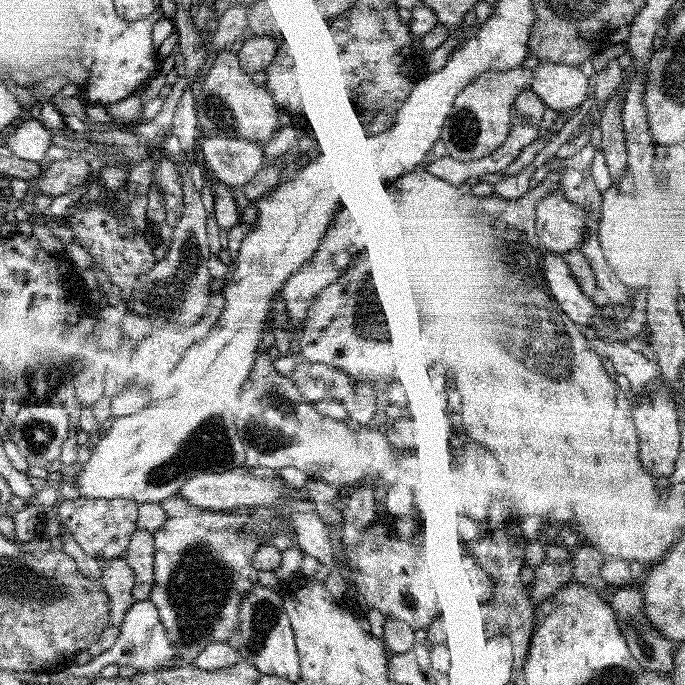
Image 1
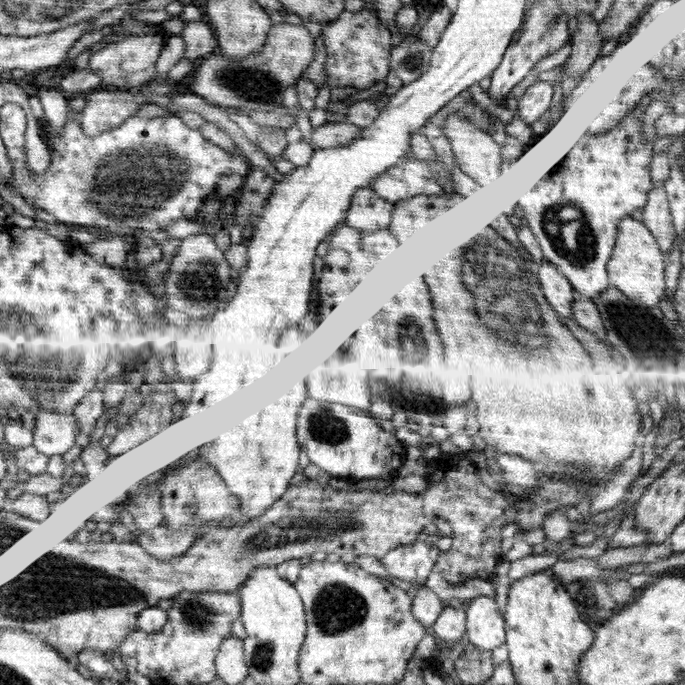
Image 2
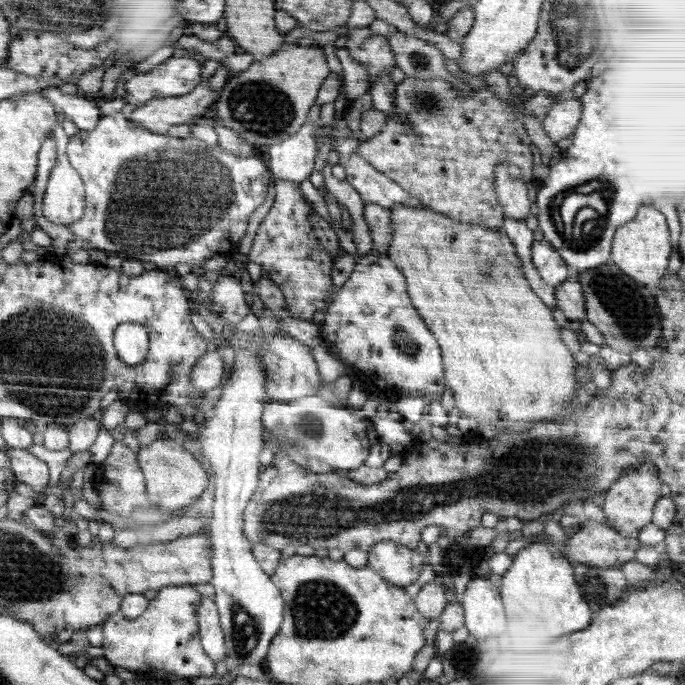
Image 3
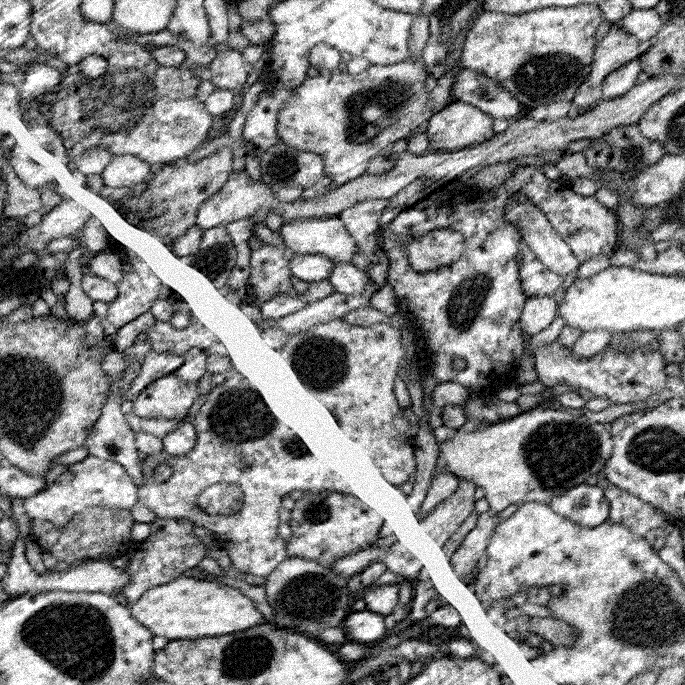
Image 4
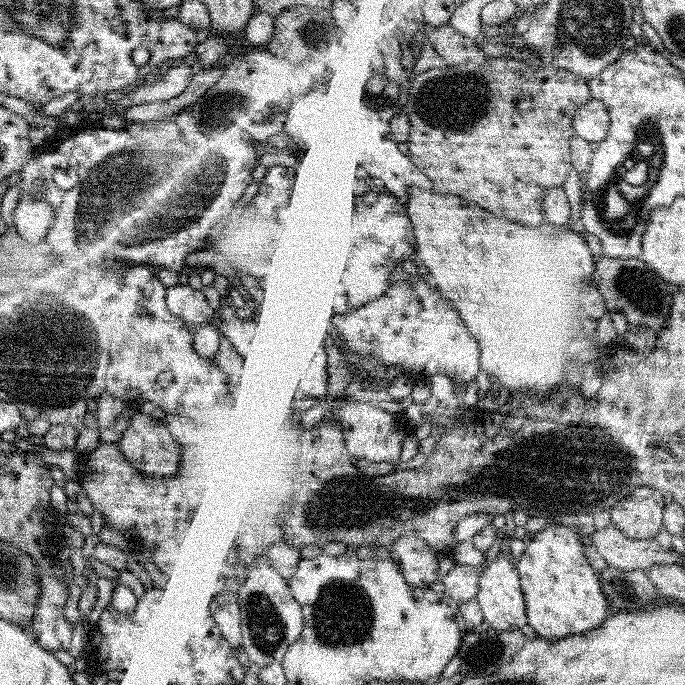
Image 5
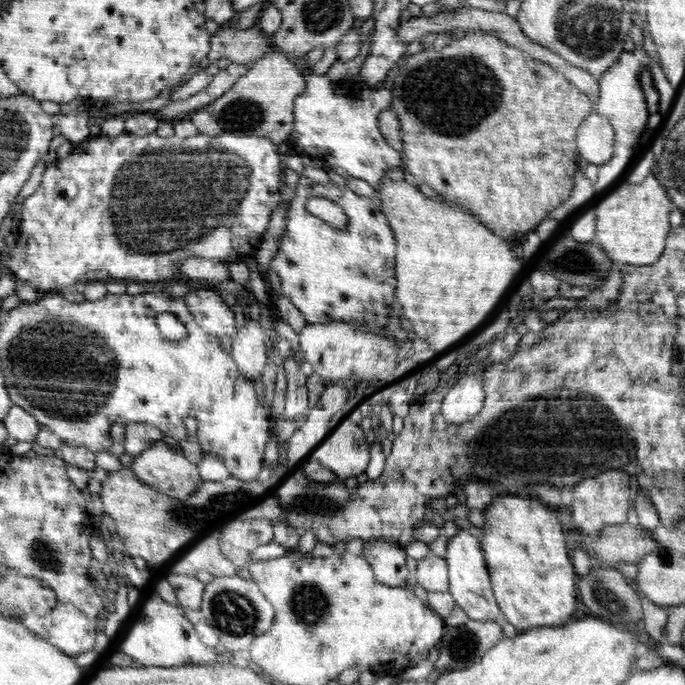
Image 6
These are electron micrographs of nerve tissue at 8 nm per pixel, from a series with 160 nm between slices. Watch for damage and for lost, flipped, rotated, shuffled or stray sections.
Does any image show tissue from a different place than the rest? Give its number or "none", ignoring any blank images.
4

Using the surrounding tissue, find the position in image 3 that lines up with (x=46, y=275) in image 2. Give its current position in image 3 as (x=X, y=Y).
(x=77, y=292)

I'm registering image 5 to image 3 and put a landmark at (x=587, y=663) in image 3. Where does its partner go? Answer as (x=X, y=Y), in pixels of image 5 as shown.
(x=607, y=660)

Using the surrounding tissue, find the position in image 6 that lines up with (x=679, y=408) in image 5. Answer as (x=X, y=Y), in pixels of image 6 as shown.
(x=651, y=375)

